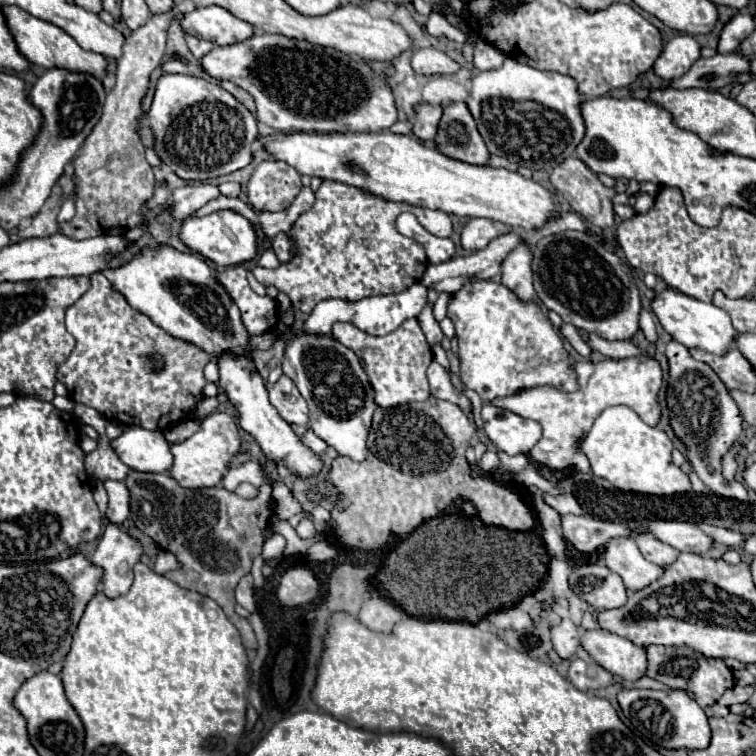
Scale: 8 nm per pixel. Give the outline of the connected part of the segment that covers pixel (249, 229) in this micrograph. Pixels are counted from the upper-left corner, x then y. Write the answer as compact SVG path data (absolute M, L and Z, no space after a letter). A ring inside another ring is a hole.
M220 210L220 212L212 212L208 216L202 216L202 218L186 218L182 222L180 238L190 250L202 254L204 258L208 258L220 266L244 264L258 256L258 238L256 238L254 226L250 224L248 218L244 218L242 214L238 214L234 210Z

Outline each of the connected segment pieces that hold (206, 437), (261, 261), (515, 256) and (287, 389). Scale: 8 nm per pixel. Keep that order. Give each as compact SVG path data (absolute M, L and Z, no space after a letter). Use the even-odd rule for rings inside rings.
M214 412L202 420L202 426L194 436L190 436L184 442L170 442L170 452L174 456L174 464L168 470L168 474L180 486L186 486L186 488L216 486L222 480L224 468L234 458L238 448L240 448L240 436L238 436L238 426L236 426L234 418L224 412Z
M266 250L261 253L257 258L257 266L272 266L273 269L277 268L280 265L279 260L277 259L274 250Z
M520 240L520 244L502 262L502 284L508 286L524 302L530 302L534 298L530 264L532 250L524 240Z
M280 376L270 390L270 402L288 424L308 424L306 400L290 378Z

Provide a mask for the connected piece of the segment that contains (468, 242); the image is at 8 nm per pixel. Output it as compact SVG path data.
M472 218L462 230L462 246L466 250L482 250L494 238L508 234L510 230L512 228L502 222L494 222L488 218Z

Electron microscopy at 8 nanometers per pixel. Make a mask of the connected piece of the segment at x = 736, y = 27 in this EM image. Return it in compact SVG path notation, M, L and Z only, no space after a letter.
M738 12L734 14L722 28L720 32L720 40L718 40L718 52L720 54L728 54L732 50L736 50L738 42L742 42L746 36L750 36L754 32L754 20L750 14L746 12Z

